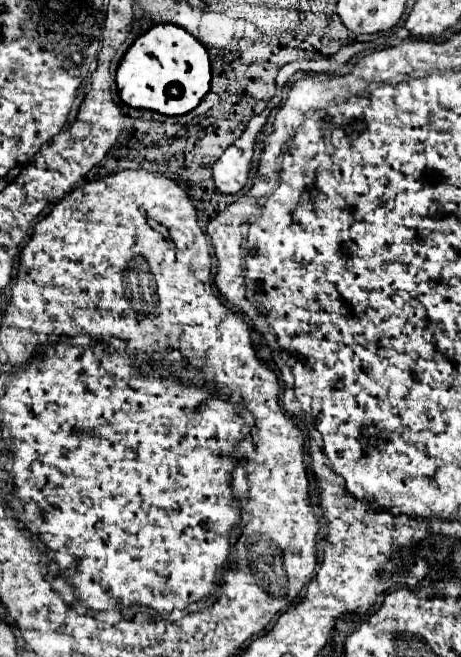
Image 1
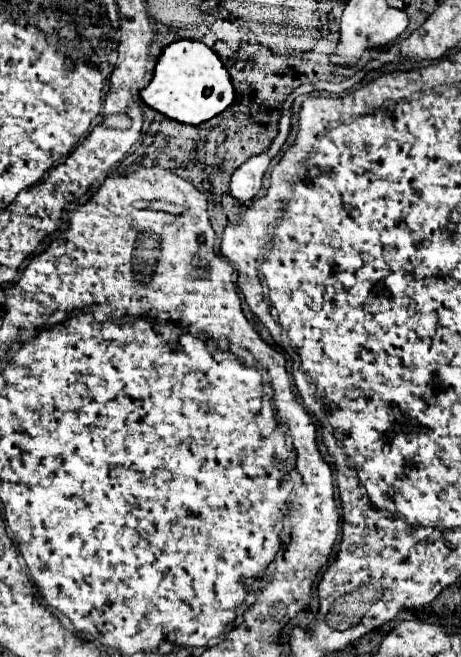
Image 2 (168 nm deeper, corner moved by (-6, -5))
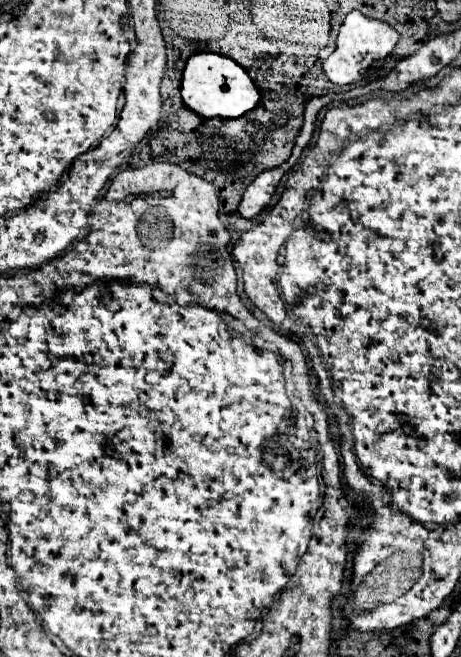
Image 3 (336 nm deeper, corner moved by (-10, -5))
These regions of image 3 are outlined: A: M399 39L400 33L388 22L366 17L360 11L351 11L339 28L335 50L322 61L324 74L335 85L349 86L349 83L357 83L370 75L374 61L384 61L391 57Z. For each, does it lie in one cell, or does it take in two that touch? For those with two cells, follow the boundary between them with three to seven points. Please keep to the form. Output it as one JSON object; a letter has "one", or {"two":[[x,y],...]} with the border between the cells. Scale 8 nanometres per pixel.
{"A":"one"}

